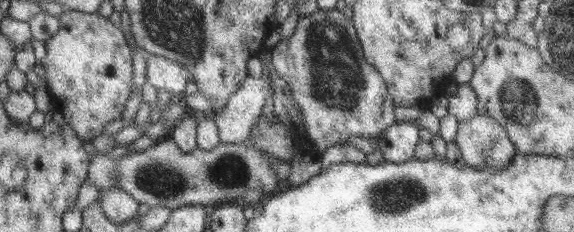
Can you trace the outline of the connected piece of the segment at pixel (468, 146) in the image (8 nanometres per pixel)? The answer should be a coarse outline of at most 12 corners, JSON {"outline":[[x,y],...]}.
{"outline":[[488,114],[459,121],[461,164],[504,170],[517,154]]}

